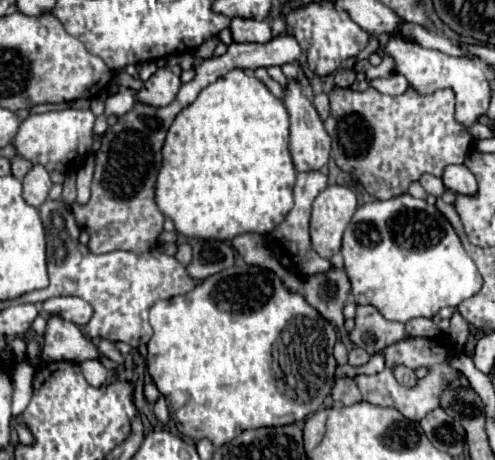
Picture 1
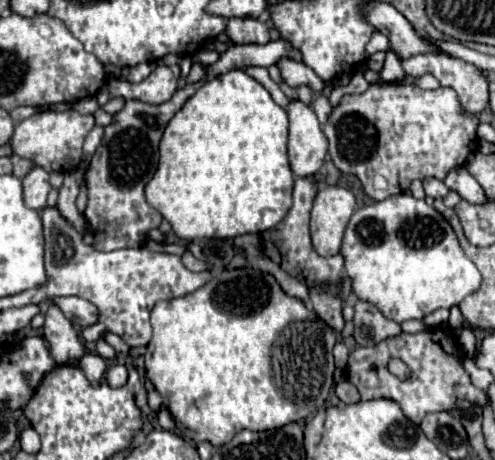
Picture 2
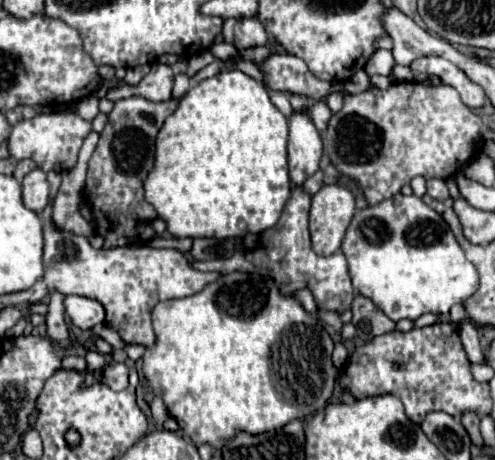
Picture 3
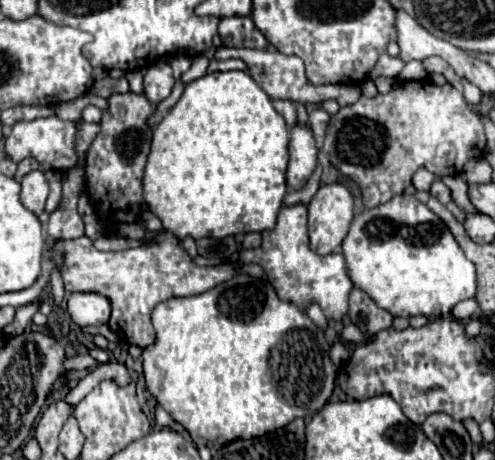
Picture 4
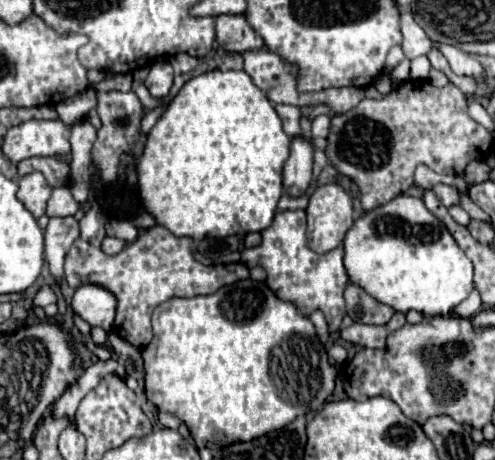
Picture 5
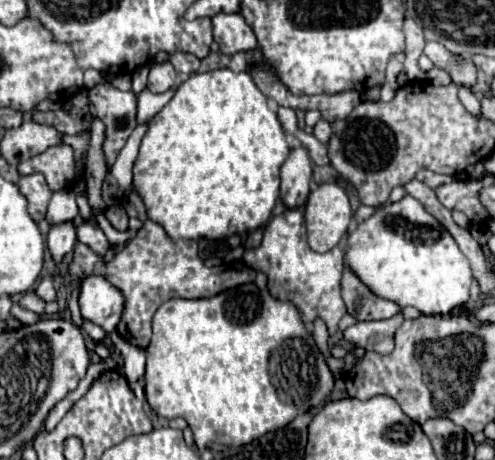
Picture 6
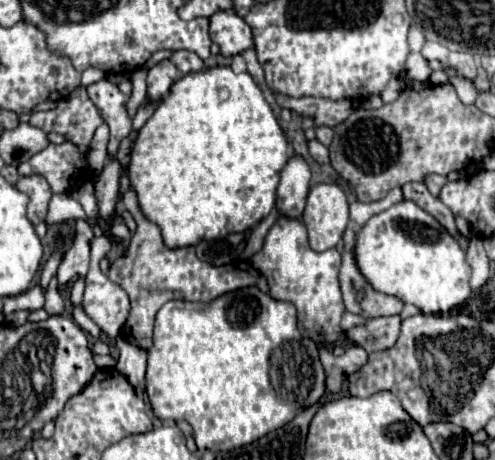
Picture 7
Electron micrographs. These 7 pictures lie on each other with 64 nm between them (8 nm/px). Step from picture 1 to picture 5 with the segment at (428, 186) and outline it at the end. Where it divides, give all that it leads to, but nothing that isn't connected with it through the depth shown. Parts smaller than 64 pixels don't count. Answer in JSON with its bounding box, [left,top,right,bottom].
[432,184,458,206]

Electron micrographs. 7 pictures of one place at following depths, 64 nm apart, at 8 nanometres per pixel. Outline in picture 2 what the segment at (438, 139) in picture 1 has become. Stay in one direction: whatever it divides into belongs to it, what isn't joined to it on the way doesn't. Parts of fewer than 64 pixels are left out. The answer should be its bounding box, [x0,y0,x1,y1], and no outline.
[324,84,478,200]

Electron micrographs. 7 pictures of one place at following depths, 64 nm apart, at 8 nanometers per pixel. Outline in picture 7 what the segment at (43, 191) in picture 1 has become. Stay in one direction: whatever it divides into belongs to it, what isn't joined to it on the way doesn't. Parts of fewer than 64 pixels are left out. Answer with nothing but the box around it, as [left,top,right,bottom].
[16,176,52,224]

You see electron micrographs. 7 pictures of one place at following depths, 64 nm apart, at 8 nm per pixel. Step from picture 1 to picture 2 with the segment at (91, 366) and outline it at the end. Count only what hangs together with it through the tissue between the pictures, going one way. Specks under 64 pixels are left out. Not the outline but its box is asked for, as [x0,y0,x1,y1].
[80,354,106,384]

